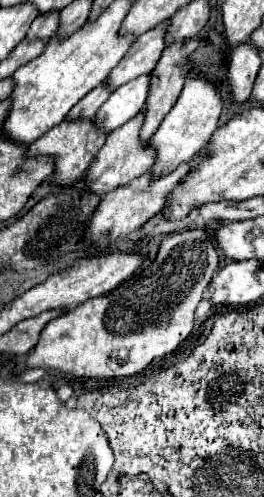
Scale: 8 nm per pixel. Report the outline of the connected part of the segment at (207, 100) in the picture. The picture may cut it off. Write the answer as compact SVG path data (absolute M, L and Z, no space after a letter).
M202 74L190 76L184 84L184 90L176 106L166 114L156 134L148 140L148 146L156 152L154 166L152 166L152 178L158 180L164 174L170 174L172 170L176 170L180 164L190 162L194 154L204 148L204 142L208 142L212 132L218 128L220 112L222 112L222 102L220 102L220 96L216 94L216 88L210 82L206 82Z

